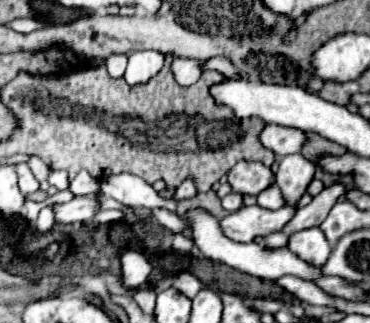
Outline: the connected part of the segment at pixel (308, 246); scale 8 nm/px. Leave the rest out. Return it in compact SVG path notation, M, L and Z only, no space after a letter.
M306 228L290 238L290 252L314 266L324 266L332 248L320 228Z

